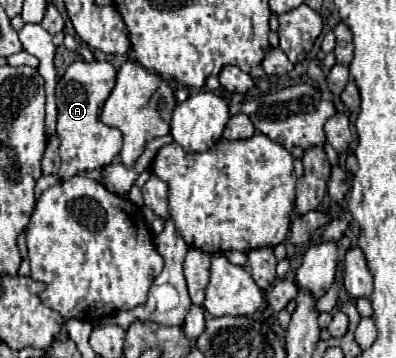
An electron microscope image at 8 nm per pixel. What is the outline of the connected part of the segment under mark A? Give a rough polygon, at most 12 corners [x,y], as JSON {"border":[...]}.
{"border":[[73,62],[57,82],[59,182],[103,168],[121,132],[99,120],[109,62]]}

